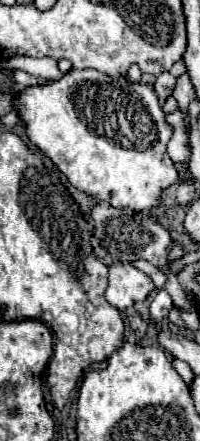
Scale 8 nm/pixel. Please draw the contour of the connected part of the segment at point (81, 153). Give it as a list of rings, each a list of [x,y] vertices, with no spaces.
[[[72,69],[62,79],[20,91],[16,109],[26,123],[30,141],[52,159],[52,163],[68,177],[68,181],[98,201],[106,201],[112,207],[130,207],[134,211],[148,211],[160,207],[164,191],[184,181],[174,161],[166,153],[170,141],[170,123],[162,111],[152,85],[128,83],[126,77],[108,77],[94,69]]]

